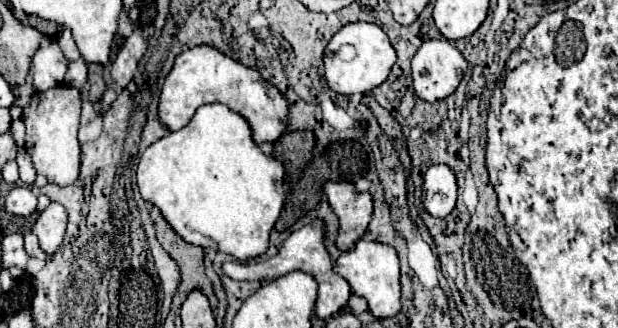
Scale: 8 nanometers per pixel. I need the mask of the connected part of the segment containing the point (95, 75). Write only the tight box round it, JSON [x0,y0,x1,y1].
[87,63,105,103]

